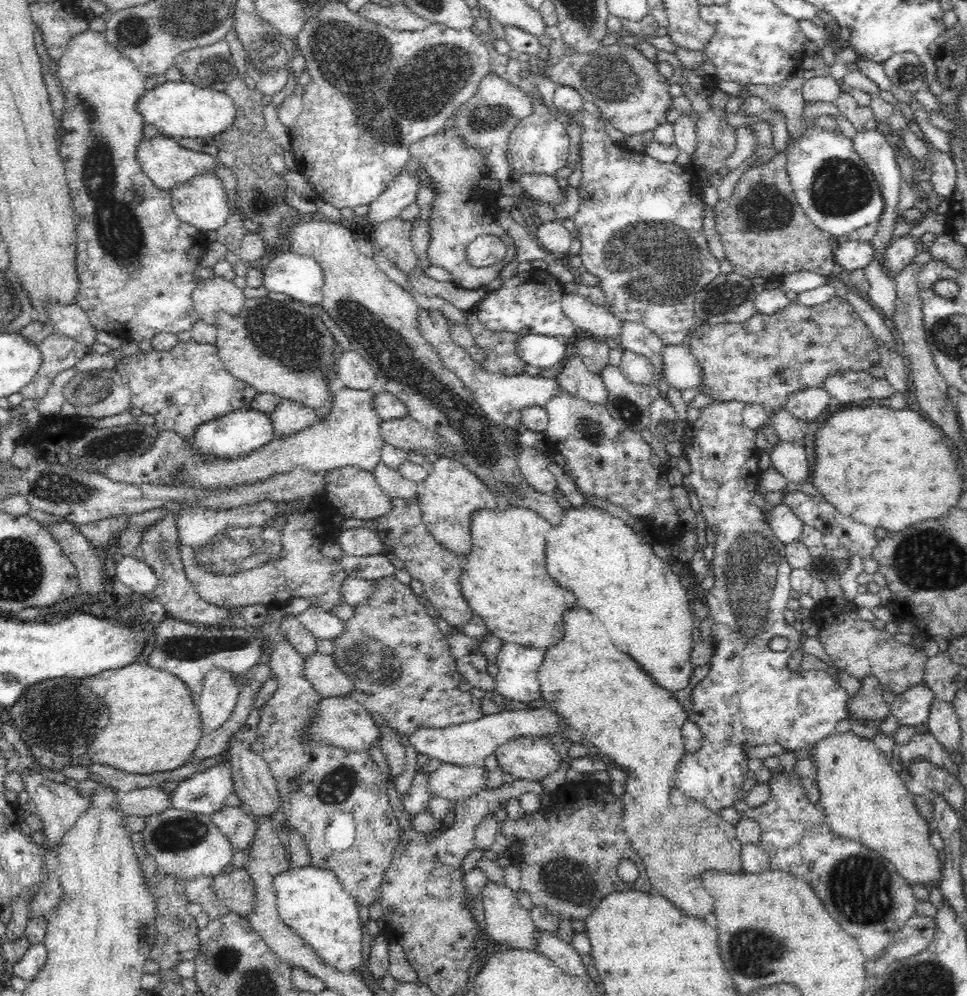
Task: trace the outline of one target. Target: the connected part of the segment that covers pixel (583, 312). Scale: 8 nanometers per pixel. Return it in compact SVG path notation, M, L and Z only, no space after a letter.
M563 294L561 306L565 316L568 316L573 324L580 328L581 331L588 332L588 337L595 339L596 341L608 341L612 344L618 342L618 338L623 332L623 321L613 316L604 306L597 308L592 302L589 302L586 298L580 294Z

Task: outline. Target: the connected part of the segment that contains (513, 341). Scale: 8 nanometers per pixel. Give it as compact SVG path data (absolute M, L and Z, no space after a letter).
M473 310L468 311L466 327L472 334L475 346L480 347L486 353L486 360L478 363L478 367L496 375L525 374L526 364L516 353L516 345L519 343L520 335L487 330Z

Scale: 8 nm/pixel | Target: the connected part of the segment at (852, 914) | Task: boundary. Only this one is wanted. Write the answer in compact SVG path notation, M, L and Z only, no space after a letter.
M773 774L768 784L771 787L771 798L763 806L748 808L745 816L760 825L762 837L759 846L768 855L770 868L805 880L819 896L823 906L834 916L834 920L858 941L863 955L868 960L878 960L898 937L898 932L915 915L914 903L917 898L912 888L885 856L869 850L864 844L836 835L830 829L821 807L806 800L804 792L800 792L800 780L796 774Z

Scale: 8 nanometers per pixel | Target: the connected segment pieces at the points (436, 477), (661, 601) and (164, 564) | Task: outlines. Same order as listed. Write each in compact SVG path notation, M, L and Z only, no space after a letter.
M440 455L432 465L433 468L429 469L428 476L422 482L425 490L418 498L422 520L438 544L464 559L472 548L472 514L483 509L496 511L501 505L500 500L473 472L456 459Z
M589 504L588 506L582 507L571 506L569 509L562 510L562 522L560 522L558 526L551 524L549 538L547 539L546 569L547 572L550 572L550 576L552 576L562 588L572 590L573 595L576 596L576 605L591 612L598 618L598 620L604 624L605 630L608 630L608 636L612 638L612 642L616 644L616 648L622 650L622 652L626 652L626 654L630 654L630 656L646 670L646 674L648 674L658 686L662 686L662 688L666 688L666 690L672 690L672 692L683 690L688 686L690 676L692 676L692 670L694 670L690 656L693 646L695 645L692 639L692 630L694 630L694 627L697 625L697 620L693 616L692 603L688 601L688 596L686 596L687 584L682 578L672 572L669 563L666 563L666 561L654 553L652 544L648 543L643 535L636 533L634 529L626 525L622 519L610 515L610 513L601 508L596 508Z
M168 512L162 520L158 520L154 526L146 528L140 542L143 549L143 561L152 568L158 582L154 590L156 597L162 603L166 616L205 626L230 626L232 618L223 607L206 602L189 582L182 562L182 550L179 548L178 529L175 518L178 512Z

